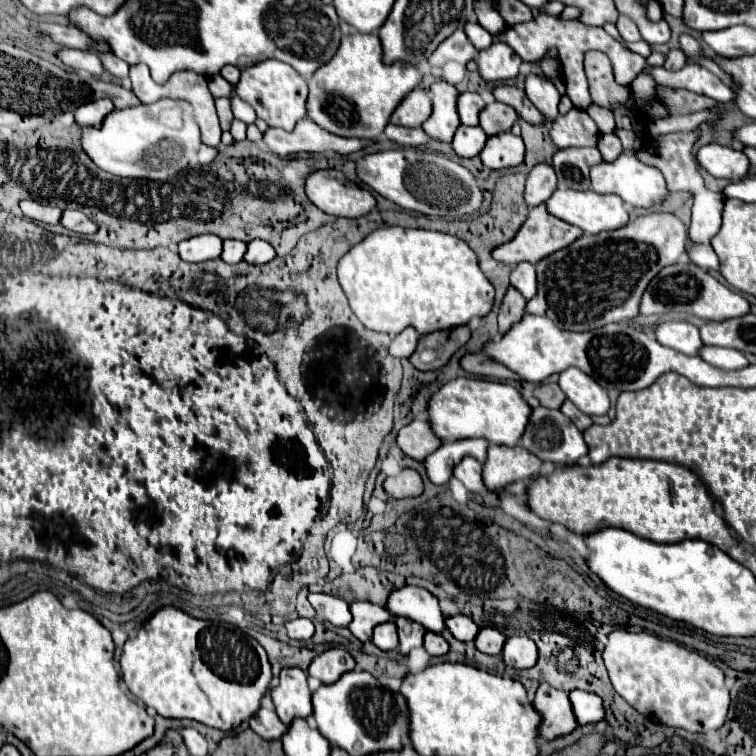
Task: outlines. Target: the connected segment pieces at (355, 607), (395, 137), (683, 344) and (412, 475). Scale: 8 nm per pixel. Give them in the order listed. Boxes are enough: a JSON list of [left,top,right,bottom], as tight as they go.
[[349,602,391,642],[385,124,431,146],[655,322,703,356],[383,470,423,500]]

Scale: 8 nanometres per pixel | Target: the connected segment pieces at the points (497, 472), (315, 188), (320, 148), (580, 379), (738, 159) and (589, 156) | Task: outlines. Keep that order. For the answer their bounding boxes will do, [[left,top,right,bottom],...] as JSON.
[[483,446,541,492],[307,170,375,218],[263,118,373,156],[559,368,611,416],[697,144,749,180],[553,148,601,190]]

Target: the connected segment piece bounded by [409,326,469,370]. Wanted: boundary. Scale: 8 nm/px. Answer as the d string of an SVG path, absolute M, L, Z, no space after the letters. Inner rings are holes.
M457 326L457 328L451 328L451 330L441 330L441 332L421 336L419 344L417 344L417 350L409 358L409 362L417 370L439 370L449 362L449 358L461 346L467 344L467 340L469 340L469 326ZM425 350L435 352L435 356L433 356L433 360L429 364L421 360L421 352L425 352Z

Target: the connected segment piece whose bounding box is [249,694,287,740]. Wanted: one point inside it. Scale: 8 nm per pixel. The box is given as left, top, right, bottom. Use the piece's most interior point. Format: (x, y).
(266, 723)

